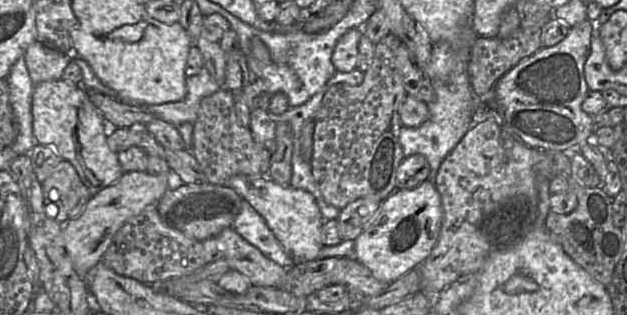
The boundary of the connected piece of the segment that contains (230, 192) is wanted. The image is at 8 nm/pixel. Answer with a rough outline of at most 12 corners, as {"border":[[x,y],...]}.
{"border":[[182,184],[156,204],[162,221],[204,241],[233,227],[243,198]]}

